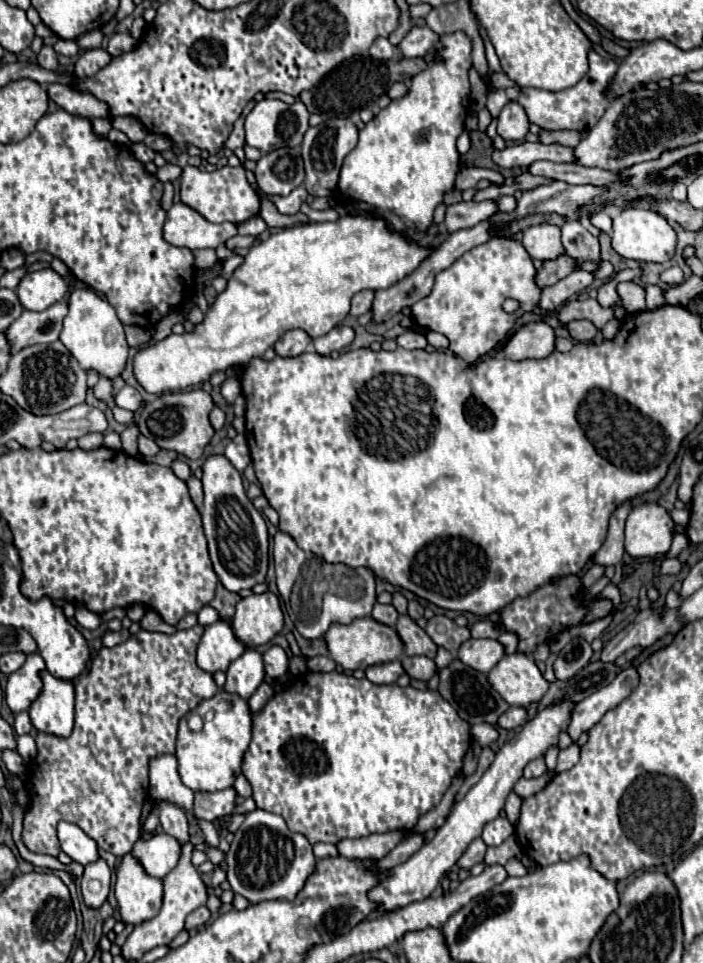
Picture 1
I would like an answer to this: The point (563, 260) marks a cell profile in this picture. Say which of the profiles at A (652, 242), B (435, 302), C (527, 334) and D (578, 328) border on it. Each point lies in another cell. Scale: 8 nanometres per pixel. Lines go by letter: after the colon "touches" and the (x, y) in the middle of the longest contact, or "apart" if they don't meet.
A: apart
B: touches (534, 281)
C: apart
D: apart

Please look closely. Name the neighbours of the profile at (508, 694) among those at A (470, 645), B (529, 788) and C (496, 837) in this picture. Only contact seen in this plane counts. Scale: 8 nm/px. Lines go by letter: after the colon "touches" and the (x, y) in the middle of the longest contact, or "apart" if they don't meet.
A: touches (496, 663)
B: apart
C: apart

